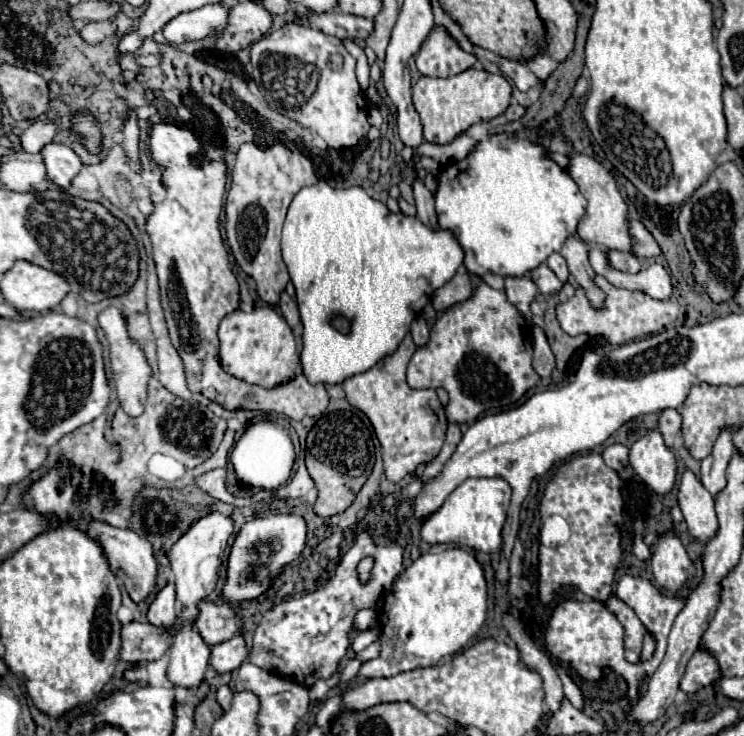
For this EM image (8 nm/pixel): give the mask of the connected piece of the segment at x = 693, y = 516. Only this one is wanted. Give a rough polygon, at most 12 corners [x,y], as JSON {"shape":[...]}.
{"shape":[[689,468],[677,498],[689,532],[711,540],[719,528],[713,496]]}

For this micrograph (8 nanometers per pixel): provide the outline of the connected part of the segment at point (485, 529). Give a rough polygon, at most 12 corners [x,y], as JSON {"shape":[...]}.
{"shape":[[467,478],[421,524],[429,544],[501,550],[511,488]]}

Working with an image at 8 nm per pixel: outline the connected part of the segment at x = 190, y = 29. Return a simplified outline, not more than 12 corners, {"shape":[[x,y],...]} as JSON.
{"shape":[[209,4],[169,20],[171,44],[201,40],[223,28],[227,6]]}

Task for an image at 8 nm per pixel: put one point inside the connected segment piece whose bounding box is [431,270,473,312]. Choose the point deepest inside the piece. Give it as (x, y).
(459, 288)

